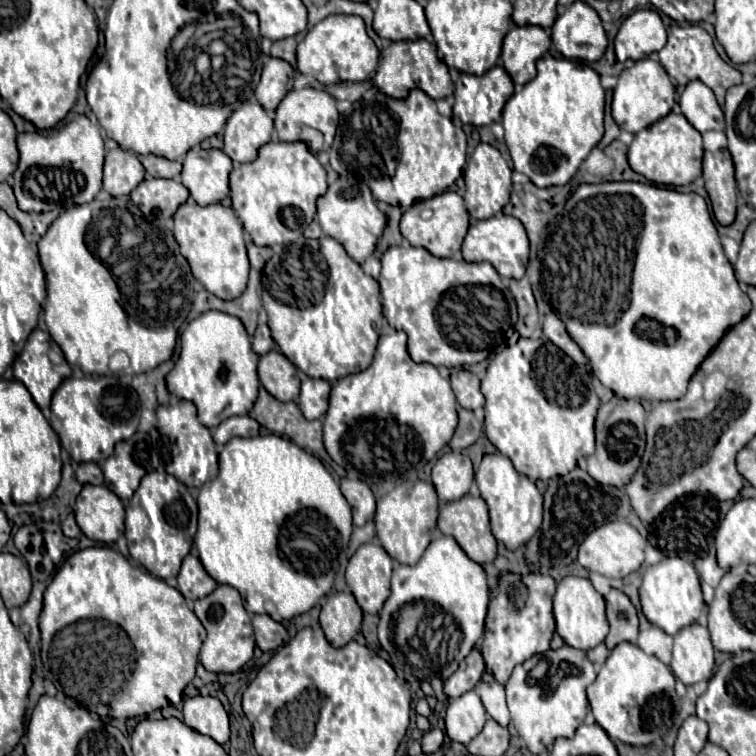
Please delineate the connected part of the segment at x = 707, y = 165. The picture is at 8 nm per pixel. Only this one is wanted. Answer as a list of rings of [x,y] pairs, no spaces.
[[[726,149],[704,151],[702,167],[704,167],[706,191],[716,221],[720,225],[732,225],[732,221],[736,219],[738,189],[734,181],[734,163],[730,153]]]

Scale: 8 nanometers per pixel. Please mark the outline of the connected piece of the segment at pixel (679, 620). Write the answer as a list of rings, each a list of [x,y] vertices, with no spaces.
[[[672,557],[664,559],[658,565],[646,567],[640,585],[640,605],[646,619],[668,635],[676,635],[680,629],[692,625],[704,607],[700,579],[694,565],[680,557]]]

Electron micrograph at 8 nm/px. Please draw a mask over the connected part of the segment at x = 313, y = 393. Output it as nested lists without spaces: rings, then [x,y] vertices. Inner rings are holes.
[[[306,379],[300,389],[298,407],[306,419],[320,419],[328,409],[330,383],[324,379]]]

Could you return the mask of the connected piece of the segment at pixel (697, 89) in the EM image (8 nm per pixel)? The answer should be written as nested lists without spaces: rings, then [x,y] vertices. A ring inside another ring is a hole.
[[[690,81],[678,99],[684,117],[700,133],[724,131],[724,113],[716,103],[716,97],[702,81]]]

